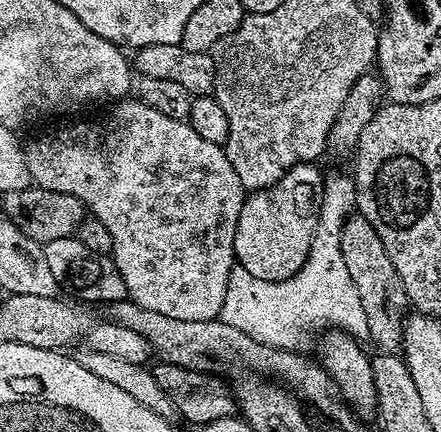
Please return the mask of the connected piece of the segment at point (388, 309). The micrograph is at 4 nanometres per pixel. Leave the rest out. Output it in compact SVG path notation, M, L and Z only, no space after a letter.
M353 215L345 220L342 227L342 260L346 263L346 271L350 271L350 279L354 279L354 288L358 290L358 299L362 299L362 311L366 311L367 340L373 341L377 350L395 354L404 340L404 322L410 309L406 295L406 287L402 287L402 279L398 279L398 270L390 263L390 255L386 255L386 247L382 247L382 239L365 217Z

